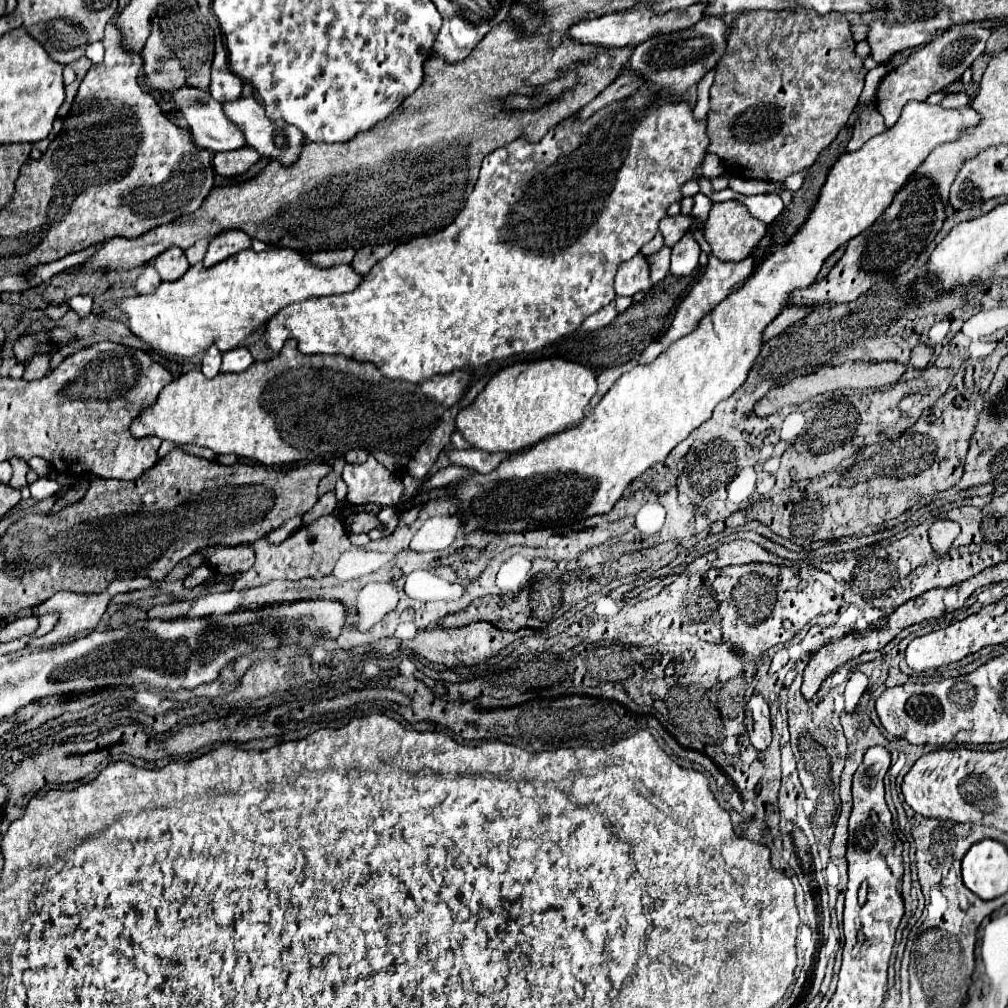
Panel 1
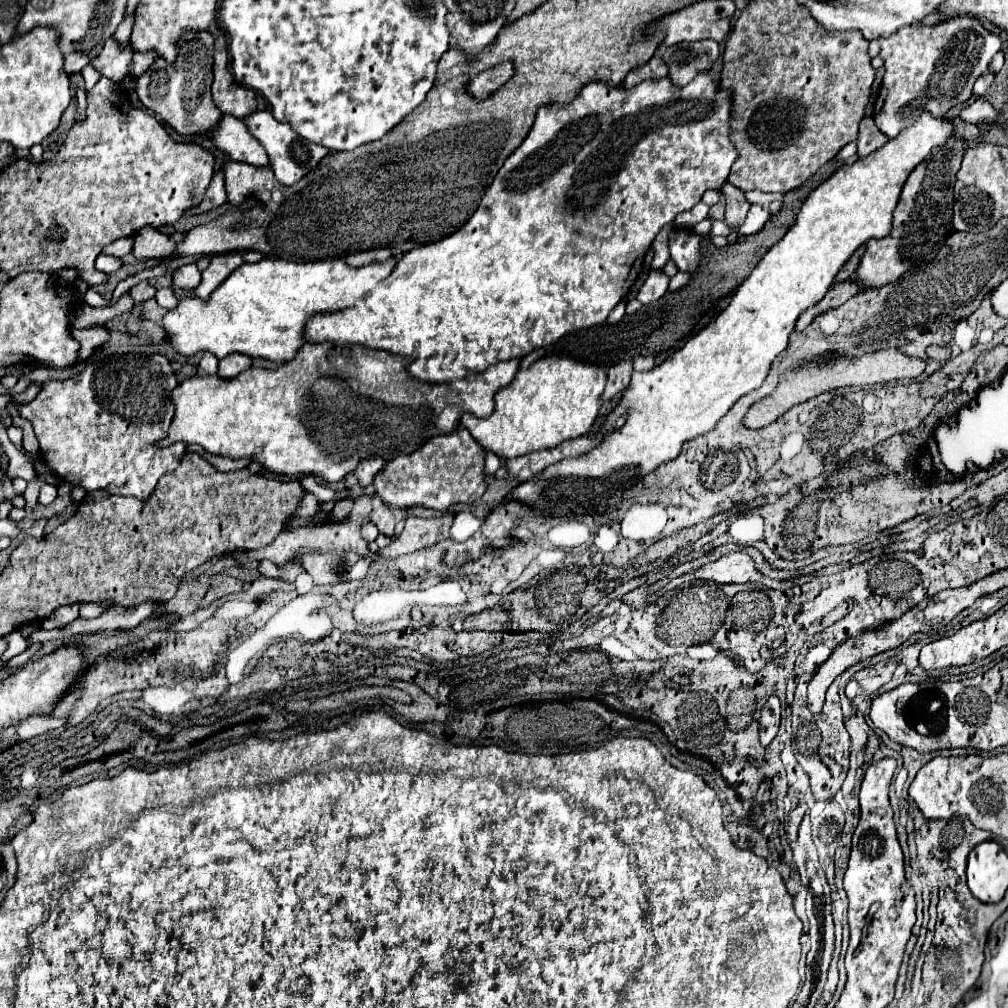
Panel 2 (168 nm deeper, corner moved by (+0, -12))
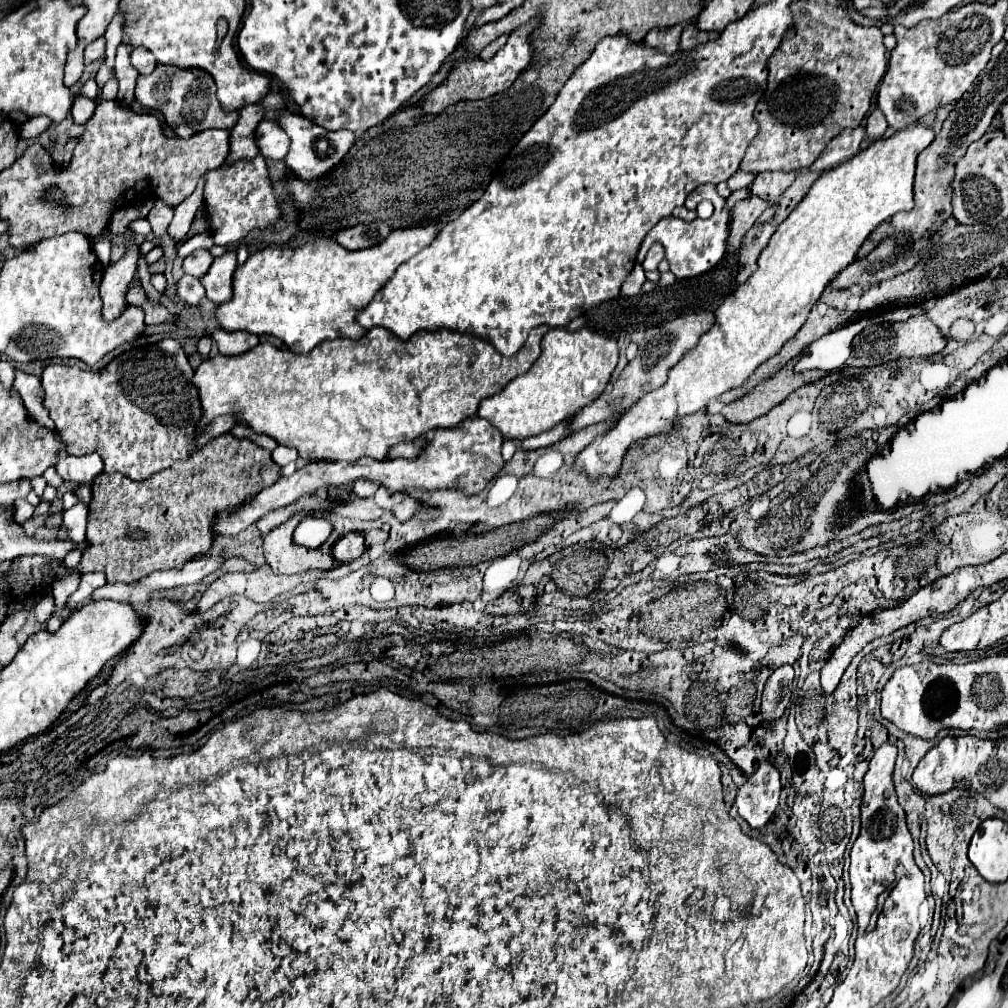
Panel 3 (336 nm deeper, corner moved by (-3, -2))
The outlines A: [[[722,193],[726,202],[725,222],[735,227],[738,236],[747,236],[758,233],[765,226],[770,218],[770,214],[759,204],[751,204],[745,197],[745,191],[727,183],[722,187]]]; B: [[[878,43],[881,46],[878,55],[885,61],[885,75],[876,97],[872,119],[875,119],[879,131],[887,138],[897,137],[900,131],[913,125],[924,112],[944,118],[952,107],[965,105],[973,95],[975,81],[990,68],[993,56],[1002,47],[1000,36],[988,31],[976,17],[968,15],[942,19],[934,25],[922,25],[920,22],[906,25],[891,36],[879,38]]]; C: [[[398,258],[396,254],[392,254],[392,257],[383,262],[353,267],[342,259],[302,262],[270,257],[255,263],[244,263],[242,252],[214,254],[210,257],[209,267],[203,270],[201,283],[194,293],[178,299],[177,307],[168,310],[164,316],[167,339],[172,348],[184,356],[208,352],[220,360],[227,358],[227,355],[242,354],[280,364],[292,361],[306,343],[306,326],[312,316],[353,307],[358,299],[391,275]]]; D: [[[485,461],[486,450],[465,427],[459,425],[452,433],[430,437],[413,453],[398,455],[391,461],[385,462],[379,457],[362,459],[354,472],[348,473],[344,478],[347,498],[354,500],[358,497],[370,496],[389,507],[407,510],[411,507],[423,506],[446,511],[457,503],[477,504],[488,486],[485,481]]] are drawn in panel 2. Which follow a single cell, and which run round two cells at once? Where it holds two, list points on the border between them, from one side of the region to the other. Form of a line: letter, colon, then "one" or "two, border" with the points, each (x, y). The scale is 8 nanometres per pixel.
A: two, border (752, 204), (744, 218), (735, 227)
B: one
C: two, border (244, 263), (205, 301), (193, 294)
D: two, border (386, 462), (372, 477), (367, 486), (356, 476), (354, 471)

